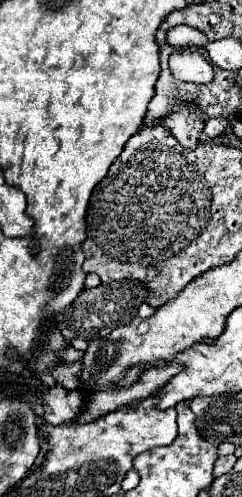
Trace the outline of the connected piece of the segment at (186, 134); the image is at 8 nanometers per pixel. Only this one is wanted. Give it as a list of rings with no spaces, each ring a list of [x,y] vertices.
[[[181,105],[181,109],[161,119],[159,123],[167,127],[185,149],[197,147],[203,131],[203,119],[201,119],[201,109],[197,109],[195,105]]]

